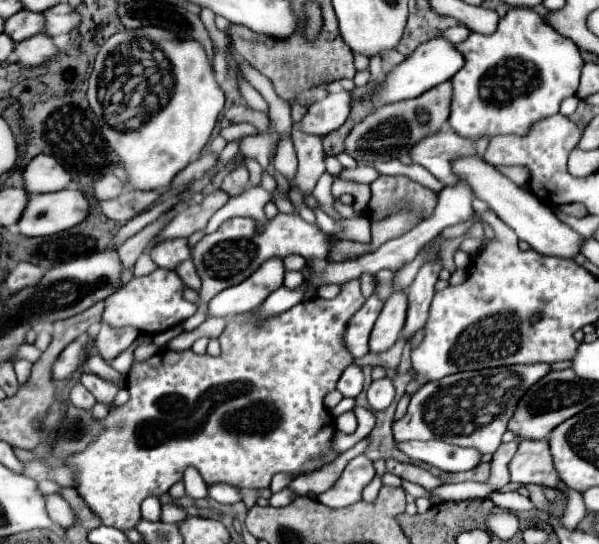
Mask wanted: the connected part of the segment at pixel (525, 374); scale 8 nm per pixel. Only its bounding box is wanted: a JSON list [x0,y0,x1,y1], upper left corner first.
[394,365,550,453]

